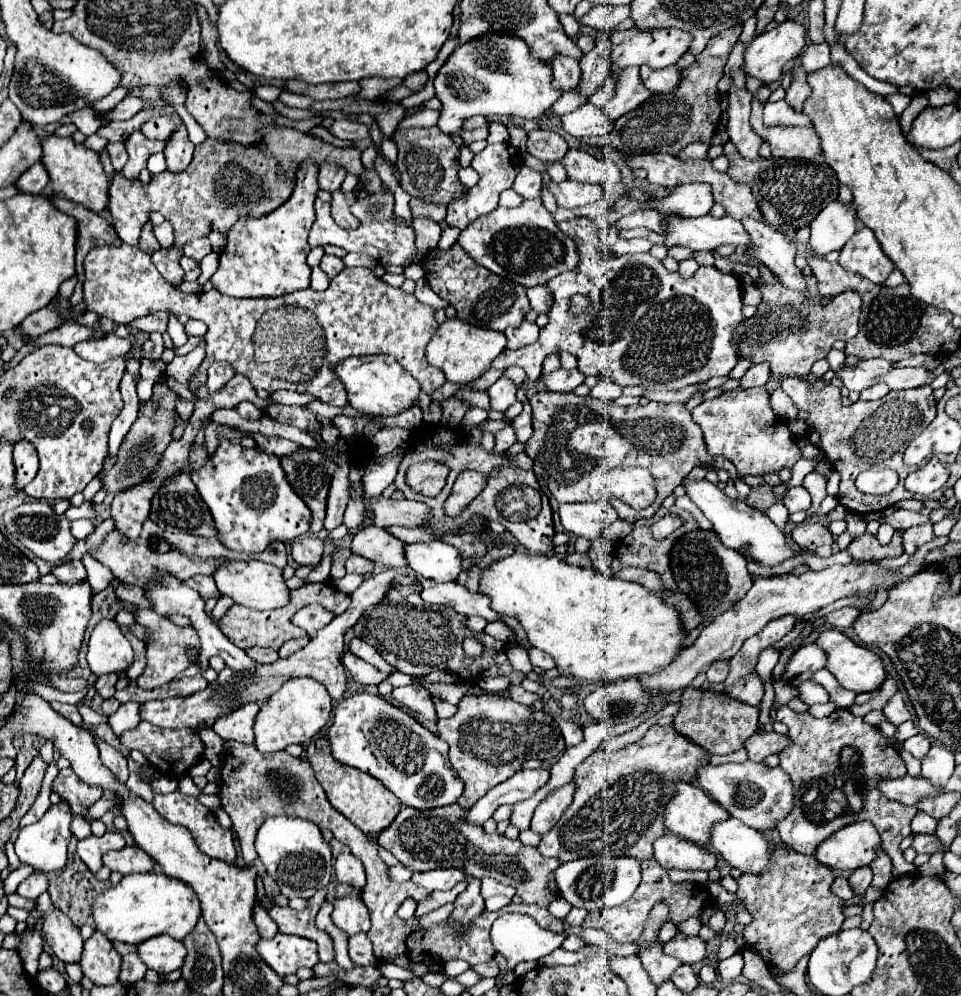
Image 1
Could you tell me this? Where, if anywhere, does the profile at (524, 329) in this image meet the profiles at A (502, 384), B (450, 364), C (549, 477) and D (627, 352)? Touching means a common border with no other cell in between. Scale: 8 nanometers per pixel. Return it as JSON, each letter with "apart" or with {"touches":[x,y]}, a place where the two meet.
{"A":"apart","B":{"touches":[506,339]},"C":"apart","D":{"touches":[525,345]}}

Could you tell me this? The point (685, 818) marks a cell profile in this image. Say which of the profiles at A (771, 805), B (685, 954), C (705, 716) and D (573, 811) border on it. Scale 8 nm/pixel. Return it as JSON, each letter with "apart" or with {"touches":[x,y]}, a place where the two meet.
{"A":{"touches":[713,798]},"B":"apart","C":"apart","D":{"touches":[671,797]}}

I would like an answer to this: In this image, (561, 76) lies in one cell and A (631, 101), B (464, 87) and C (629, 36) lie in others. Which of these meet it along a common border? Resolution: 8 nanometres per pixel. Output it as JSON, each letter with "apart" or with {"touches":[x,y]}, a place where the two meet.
{"A":"apart","B":{"touches":[551,80]},"C":"apart"}

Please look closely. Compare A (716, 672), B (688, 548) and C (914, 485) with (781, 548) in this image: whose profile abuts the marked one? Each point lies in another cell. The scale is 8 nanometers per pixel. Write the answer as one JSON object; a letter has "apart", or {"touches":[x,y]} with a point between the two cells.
{"A":"apart","B":{"touches":[727,546]},"C":"apart"}

